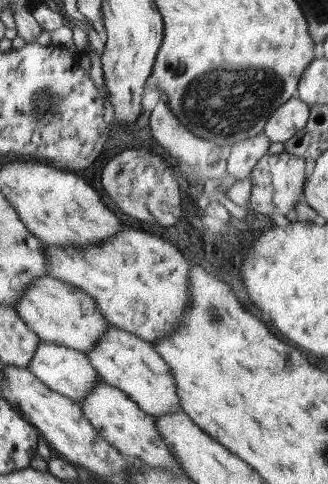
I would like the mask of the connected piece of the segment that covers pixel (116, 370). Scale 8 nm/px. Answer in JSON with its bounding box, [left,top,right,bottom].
[86,326,181,417]

